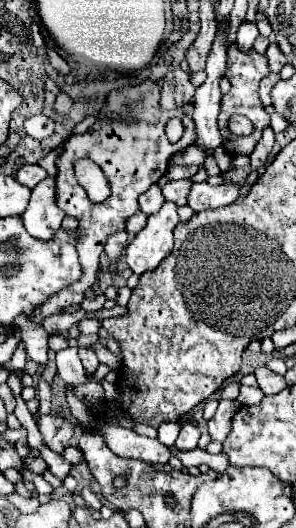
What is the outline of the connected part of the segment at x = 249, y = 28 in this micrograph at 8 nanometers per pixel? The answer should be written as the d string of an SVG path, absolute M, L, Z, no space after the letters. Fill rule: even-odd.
M241 23L239 31L237 31L237 47L241 51L249 51L253 47L253 41L257 39L259 31L257 31L257 25L255 23Z

